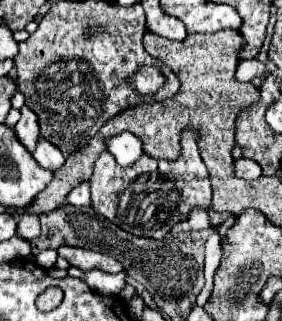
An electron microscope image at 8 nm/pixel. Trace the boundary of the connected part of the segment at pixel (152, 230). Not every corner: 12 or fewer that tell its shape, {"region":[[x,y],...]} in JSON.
{"region":[[198,130],[176,162],[122,168],[102,152],[92,208],[122,230],[162,240],[210,206]]}

